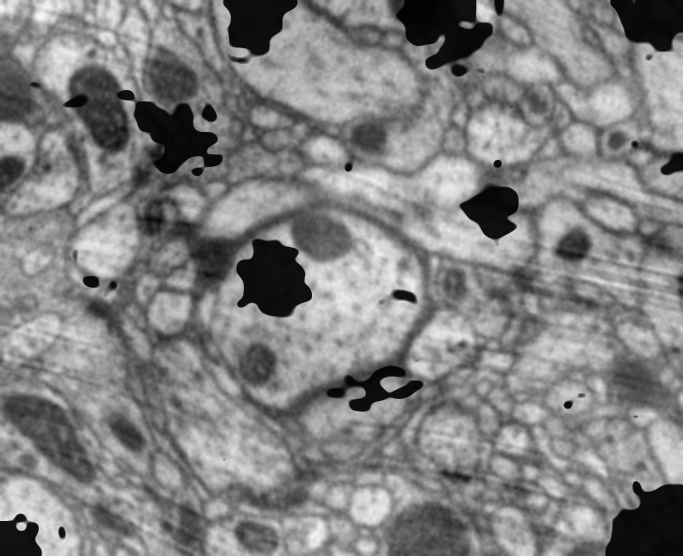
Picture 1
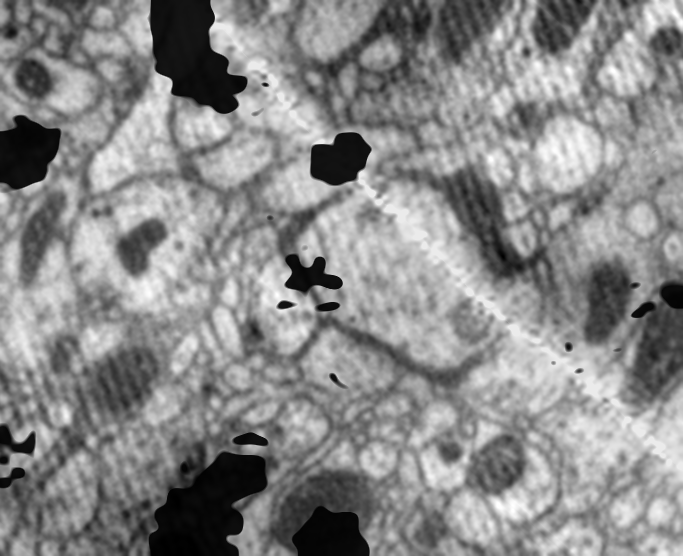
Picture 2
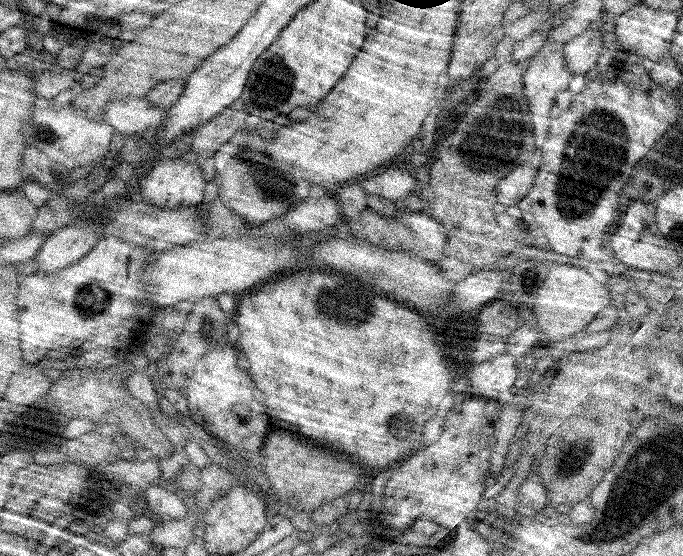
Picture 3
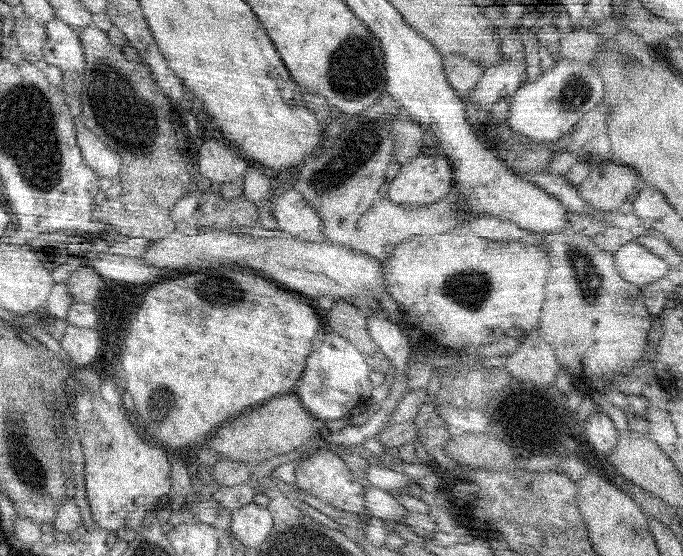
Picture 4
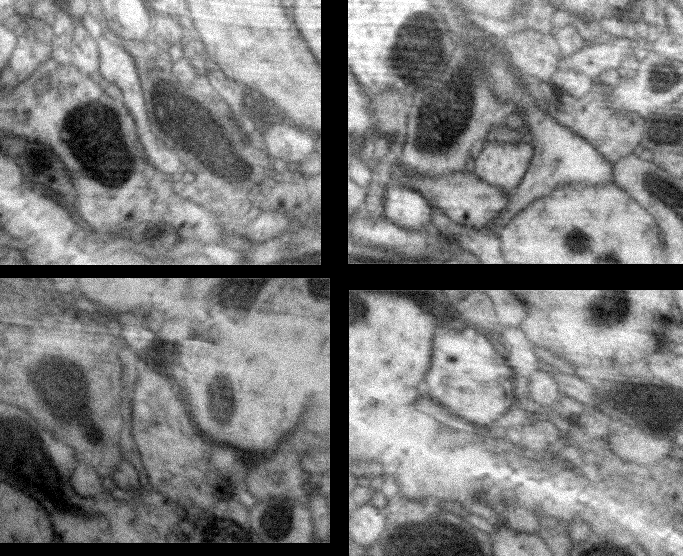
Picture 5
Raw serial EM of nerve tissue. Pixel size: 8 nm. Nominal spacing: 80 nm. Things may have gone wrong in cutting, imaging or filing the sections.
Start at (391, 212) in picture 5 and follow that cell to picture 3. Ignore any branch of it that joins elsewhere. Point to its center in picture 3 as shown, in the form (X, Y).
(312, 214)

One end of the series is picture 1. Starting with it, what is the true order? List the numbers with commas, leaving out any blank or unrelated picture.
1, 3, 4, 2, 5

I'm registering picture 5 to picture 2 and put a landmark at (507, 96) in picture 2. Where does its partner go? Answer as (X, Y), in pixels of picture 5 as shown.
(170, 213)

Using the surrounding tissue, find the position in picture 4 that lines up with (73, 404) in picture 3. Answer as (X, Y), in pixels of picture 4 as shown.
(489, 396)

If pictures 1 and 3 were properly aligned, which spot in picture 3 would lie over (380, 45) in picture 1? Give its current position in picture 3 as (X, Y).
(291, 120)

